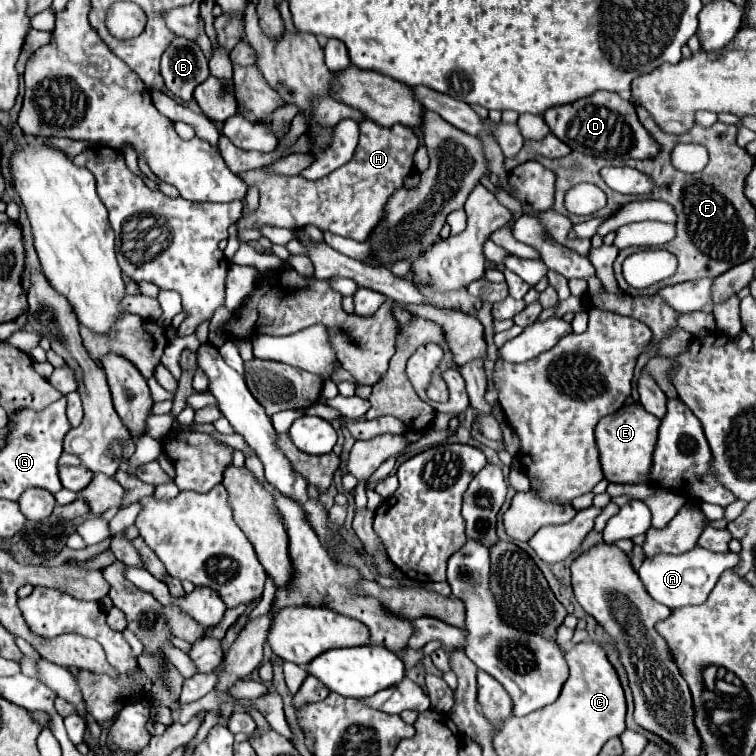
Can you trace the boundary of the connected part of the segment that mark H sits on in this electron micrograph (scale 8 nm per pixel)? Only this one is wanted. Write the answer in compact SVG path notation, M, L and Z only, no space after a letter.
M367 120L367 122L361 122L359 128L361 128L361 138L359 138L359 146L353 160L333 170L329 176L323 176L321 180L311 182L311 180L305 180L303 176L291 176L291 178L267 176L263 168L241 174L245 184L259 188L261 200L259 200L259 208L251 216L241 218L237 228L253 228L261 224L279 226L279 228L305 228L307 224L315 224L319 230L329 230L343 238L351 238L357 242L367 240L367 236L371 234L371 230L377 226L379 218L383 216L383 208L389 196L397 188L401 188L403 180L413 172L413 152L419 148L419 138L415 136L415 132L411 132L411 128L399 126L399 124L385 128L385 126L375 124L373 120Z

